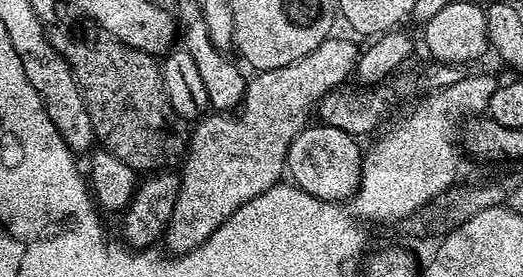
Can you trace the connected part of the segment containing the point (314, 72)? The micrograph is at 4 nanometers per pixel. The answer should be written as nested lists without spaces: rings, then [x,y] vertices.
[[[332,35],[321,42],[305,59],[297,59],[297,63],[289,63],[285,67],[265,69],[254,74],[247,83],[243,101],[234,111],[211,111],[194,122],[187,139],[185,156],[182,158],[183,175],[179,181],[179,194],[172,217],[168,221],[165,232],[166,248],[172,254],[188,253],[197,248],[229,215],[236,213],[242,205],[249,203],[257,195],[269,191],[280,184],[287,168],[287,156],[293,139],[306,129],[313,117],[313,110],[319,101],[331,89],[340,88],[346,77],[350,78],[359,61],[360,46],[350,41],[352,38]]]

